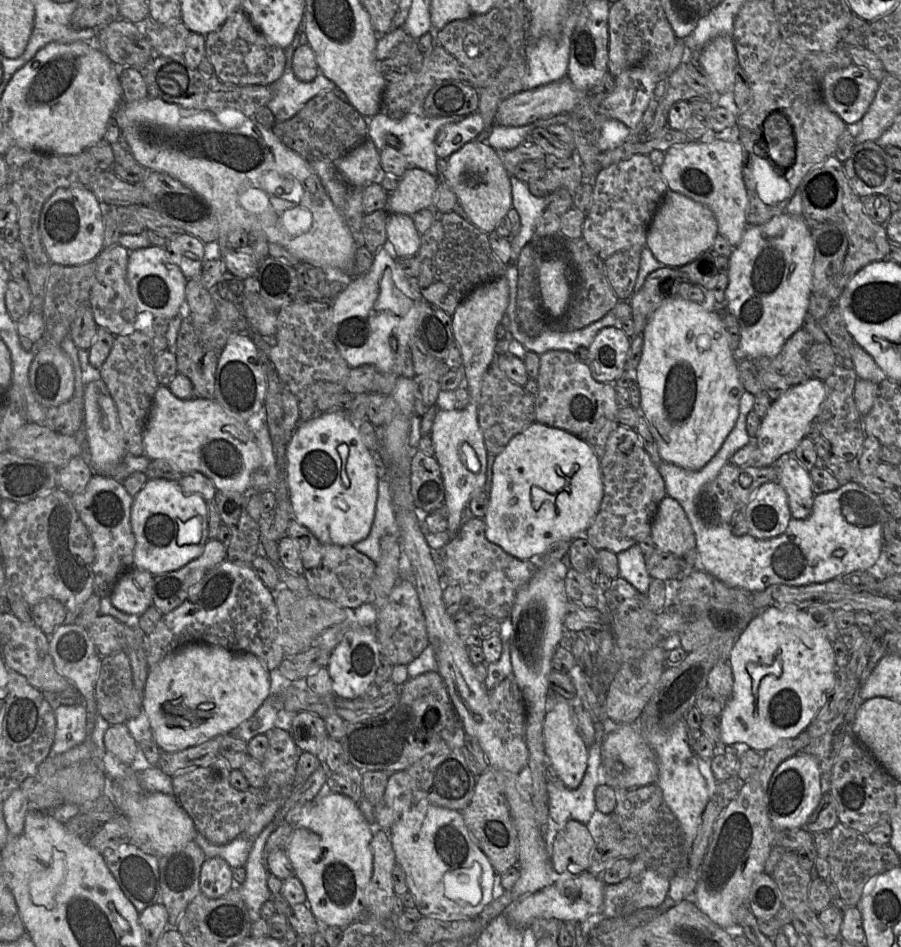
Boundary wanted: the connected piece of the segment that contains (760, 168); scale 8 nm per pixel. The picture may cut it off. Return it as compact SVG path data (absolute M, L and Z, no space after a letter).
M767 159L754 160L752 179L757 195L765 204L774 205L786 199L789 185L774 172Z

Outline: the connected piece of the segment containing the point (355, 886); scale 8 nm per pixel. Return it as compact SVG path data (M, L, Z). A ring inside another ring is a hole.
M326 783L311 801L306 815L294 825L285 850L294 868L295 876L301 881L307 895L307 904L322 925L345 928L358 919L365 910L365 897L373 873L371 841L375 827L361 813L358 803L346 795L334 793Z

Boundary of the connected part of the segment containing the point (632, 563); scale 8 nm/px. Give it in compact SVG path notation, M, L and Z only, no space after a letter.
M638 544L617 554L619 577L628 581L640 593L647 595L652 581L646 568L646 561L642 549Z

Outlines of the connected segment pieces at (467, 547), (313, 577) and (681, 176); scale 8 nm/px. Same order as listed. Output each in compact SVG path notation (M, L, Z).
M472 517L459 532L437 553L437 566L443 588L458 585L465 600L482 608L493 619L506 621L511 613L516 595L535 575L535 562L520 560L506 553L486 537L483 518Z
M296 519L290 521L285 535L295 539L299 544L303 575L313 595L344 609L356 609L365 603L372 603L377 563L357 551L354 546L321 543Z
M716 138L710 143L675 145L665 153L661 173L668 190L681 193L708 207L717 220L718 233L736 247L748 227L748 193L743 175L743 149L739 141Z

